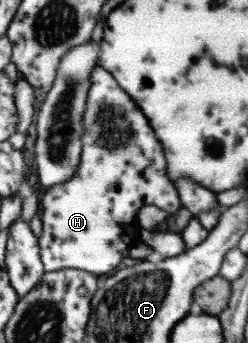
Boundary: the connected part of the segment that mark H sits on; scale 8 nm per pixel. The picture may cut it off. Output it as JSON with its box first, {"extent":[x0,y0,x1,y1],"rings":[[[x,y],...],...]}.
{"extent":[40,66,184,275],"rings":[[[101,66],[93,71],[91,90],[83,115],[83,152],[80,166],[74,178],[55,187],[47,187],[40,202],[40,217],[43,224],[40,236],[40,252],[46,272],[77,268],[97,275],[115,272],[121,260],[129,257],[129,251],[141,242],[139,210],[153,204],[169,214],[177,214],[184,207],[178,188],[170,180],[165,160],[165,148],[155,138],[147,116],[131,100],[131,96],[119,86],[111,72]]]}

